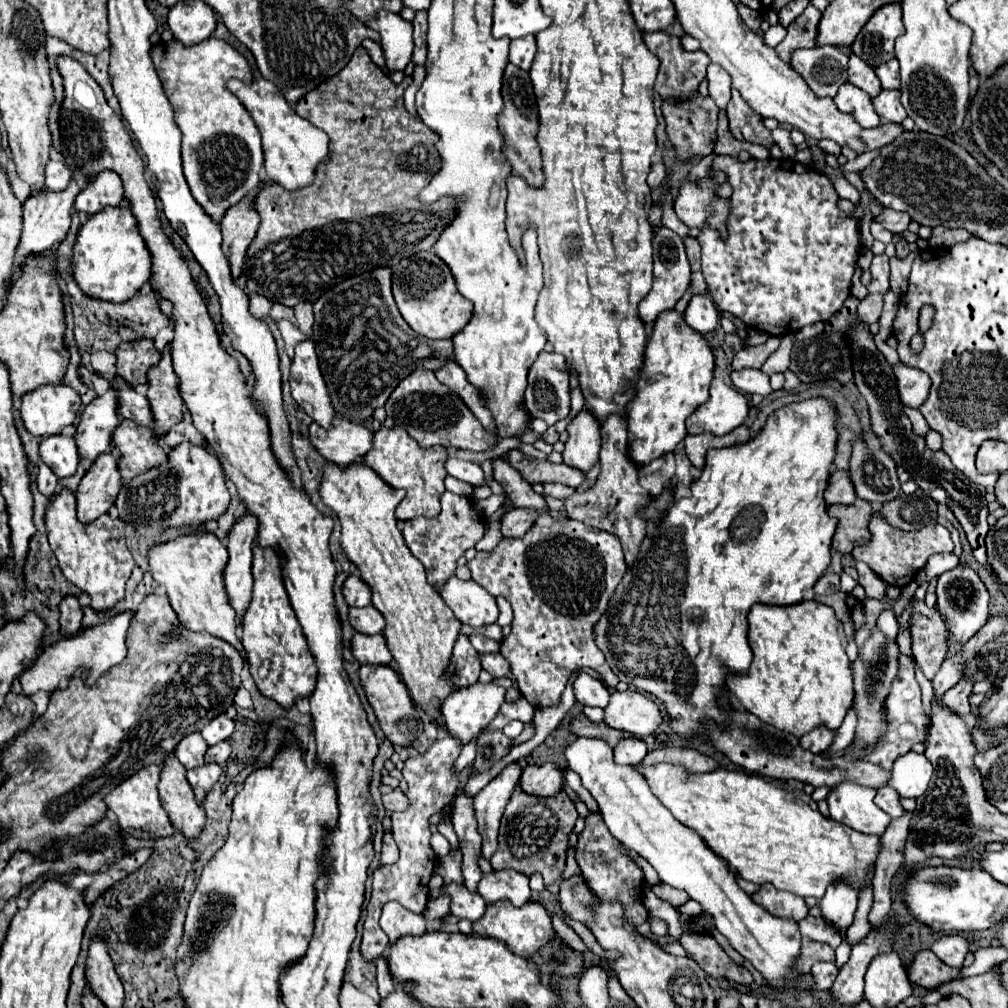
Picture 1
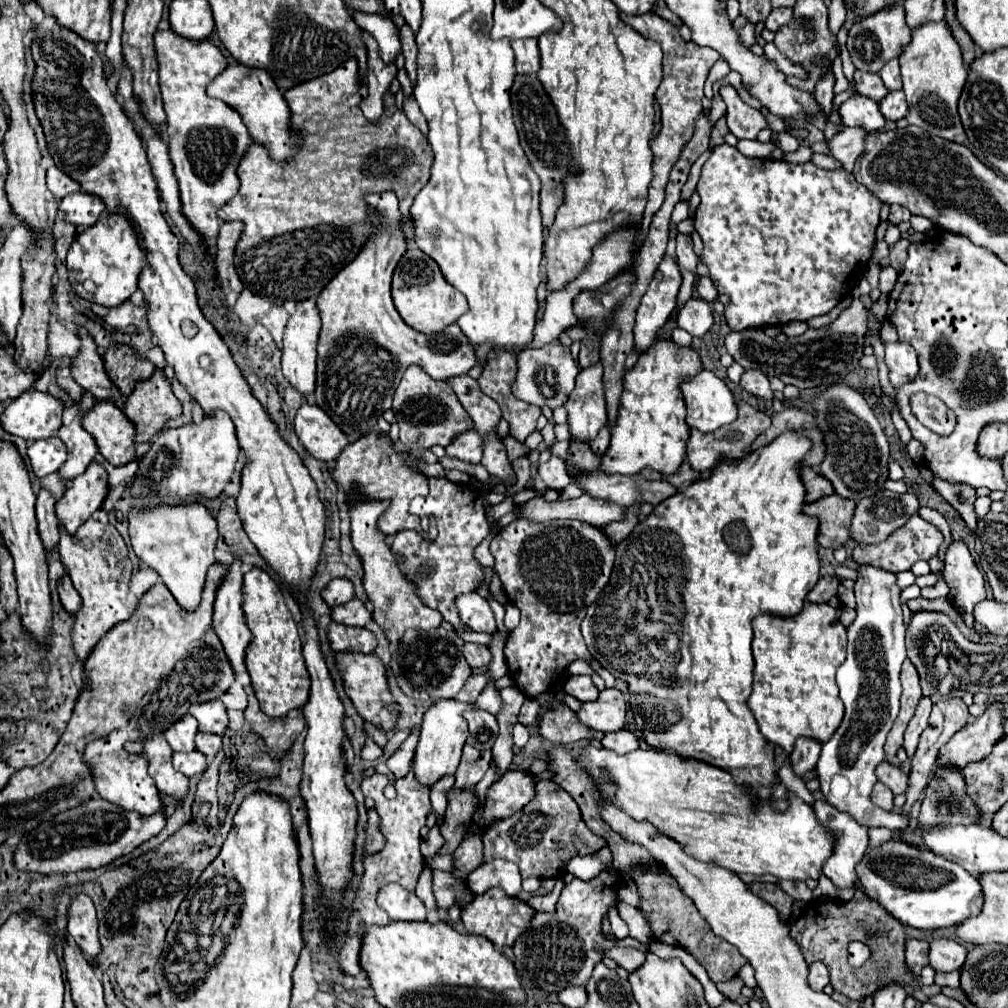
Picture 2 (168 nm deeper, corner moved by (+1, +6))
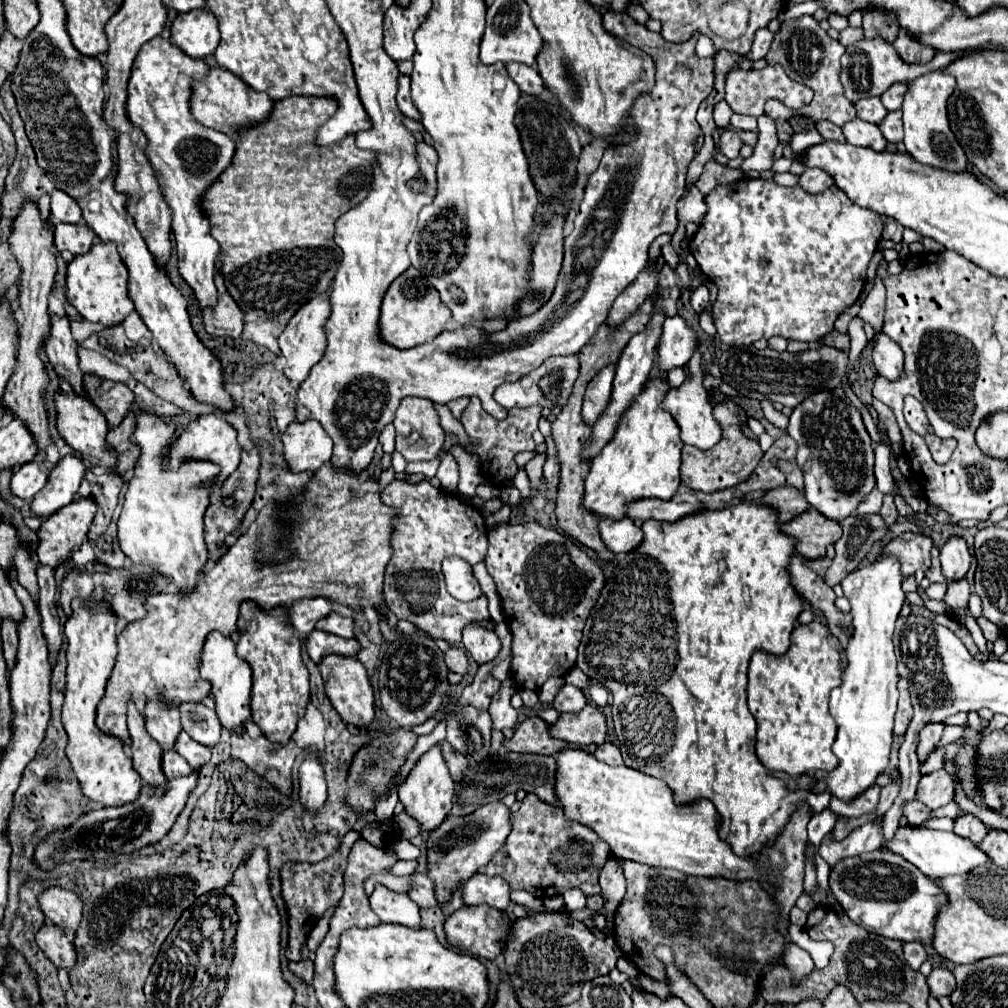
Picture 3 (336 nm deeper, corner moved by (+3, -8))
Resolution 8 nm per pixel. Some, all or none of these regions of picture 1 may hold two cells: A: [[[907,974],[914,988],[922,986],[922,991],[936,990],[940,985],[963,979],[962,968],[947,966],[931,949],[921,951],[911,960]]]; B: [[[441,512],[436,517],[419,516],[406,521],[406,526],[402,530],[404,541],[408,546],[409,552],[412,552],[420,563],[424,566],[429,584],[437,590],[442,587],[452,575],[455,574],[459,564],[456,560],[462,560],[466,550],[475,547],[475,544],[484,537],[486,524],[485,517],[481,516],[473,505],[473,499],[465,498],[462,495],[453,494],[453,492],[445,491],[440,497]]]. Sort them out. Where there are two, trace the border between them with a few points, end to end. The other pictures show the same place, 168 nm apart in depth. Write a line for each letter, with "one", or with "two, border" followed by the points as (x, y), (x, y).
A: one
B: one

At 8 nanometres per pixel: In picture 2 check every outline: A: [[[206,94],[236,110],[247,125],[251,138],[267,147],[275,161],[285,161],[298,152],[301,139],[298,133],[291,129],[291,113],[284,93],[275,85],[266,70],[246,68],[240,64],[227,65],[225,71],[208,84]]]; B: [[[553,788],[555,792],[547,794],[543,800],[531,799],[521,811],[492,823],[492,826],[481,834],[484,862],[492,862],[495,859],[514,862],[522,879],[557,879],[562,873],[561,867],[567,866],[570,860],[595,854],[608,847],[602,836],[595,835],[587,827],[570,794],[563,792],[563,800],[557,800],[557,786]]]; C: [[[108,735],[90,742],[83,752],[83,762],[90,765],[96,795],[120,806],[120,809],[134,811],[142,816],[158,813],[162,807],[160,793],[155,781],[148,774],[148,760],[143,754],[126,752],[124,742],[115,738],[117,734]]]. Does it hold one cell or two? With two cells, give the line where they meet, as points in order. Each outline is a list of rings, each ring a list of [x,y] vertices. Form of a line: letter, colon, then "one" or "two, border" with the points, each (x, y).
A: one
B: one
C: one

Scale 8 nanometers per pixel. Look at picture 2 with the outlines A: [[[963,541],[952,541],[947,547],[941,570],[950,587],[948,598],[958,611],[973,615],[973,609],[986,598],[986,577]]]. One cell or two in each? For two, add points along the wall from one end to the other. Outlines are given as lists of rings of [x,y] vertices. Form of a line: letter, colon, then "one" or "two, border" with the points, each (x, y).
A: one

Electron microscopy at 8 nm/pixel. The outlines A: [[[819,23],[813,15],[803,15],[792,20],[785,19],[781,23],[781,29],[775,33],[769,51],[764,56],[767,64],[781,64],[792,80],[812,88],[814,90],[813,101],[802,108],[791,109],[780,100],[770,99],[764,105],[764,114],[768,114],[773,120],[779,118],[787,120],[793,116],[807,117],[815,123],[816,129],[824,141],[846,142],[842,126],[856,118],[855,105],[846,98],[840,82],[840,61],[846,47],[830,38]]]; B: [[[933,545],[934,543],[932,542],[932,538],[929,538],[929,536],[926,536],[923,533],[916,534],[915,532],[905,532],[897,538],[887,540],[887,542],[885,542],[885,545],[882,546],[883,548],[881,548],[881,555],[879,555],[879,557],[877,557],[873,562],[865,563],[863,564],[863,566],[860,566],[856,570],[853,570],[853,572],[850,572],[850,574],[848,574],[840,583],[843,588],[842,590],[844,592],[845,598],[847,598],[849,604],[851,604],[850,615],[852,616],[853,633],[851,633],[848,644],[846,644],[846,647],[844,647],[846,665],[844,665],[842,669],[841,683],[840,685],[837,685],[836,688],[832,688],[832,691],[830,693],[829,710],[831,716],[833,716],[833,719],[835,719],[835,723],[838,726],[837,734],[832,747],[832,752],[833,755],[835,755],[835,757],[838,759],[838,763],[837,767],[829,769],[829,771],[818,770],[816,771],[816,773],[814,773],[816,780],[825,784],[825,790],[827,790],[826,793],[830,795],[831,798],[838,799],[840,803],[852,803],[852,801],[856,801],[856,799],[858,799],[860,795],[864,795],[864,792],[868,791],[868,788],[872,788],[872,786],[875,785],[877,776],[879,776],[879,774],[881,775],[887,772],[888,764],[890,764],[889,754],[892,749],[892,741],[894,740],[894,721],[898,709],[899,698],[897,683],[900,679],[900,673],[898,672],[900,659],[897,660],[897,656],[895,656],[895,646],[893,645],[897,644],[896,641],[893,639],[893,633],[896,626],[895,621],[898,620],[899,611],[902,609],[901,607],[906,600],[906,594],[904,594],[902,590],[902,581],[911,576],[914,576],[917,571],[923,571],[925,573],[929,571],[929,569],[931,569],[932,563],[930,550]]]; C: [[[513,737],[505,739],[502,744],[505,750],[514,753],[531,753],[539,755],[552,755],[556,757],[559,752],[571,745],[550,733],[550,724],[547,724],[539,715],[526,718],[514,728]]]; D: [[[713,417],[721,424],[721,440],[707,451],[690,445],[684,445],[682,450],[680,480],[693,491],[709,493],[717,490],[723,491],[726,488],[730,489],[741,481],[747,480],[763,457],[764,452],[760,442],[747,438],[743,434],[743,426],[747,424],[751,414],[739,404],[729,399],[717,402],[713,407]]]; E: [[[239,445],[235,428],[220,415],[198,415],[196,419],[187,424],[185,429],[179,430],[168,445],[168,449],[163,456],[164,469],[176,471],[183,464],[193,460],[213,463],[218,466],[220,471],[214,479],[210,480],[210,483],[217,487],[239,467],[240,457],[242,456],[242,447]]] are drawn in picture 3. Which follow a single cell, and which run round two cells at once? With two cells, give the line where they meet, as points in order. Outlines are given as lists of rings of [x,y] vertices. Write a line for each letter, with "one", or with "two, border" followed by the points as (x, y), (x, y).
A: two, border (815, 123), (818, 120), (825, 119), (841, 127)
B: two, border (881, 555), (893, 556), (899, 562), (900, 574), (903, 579)
C: one
D: one
E: one

